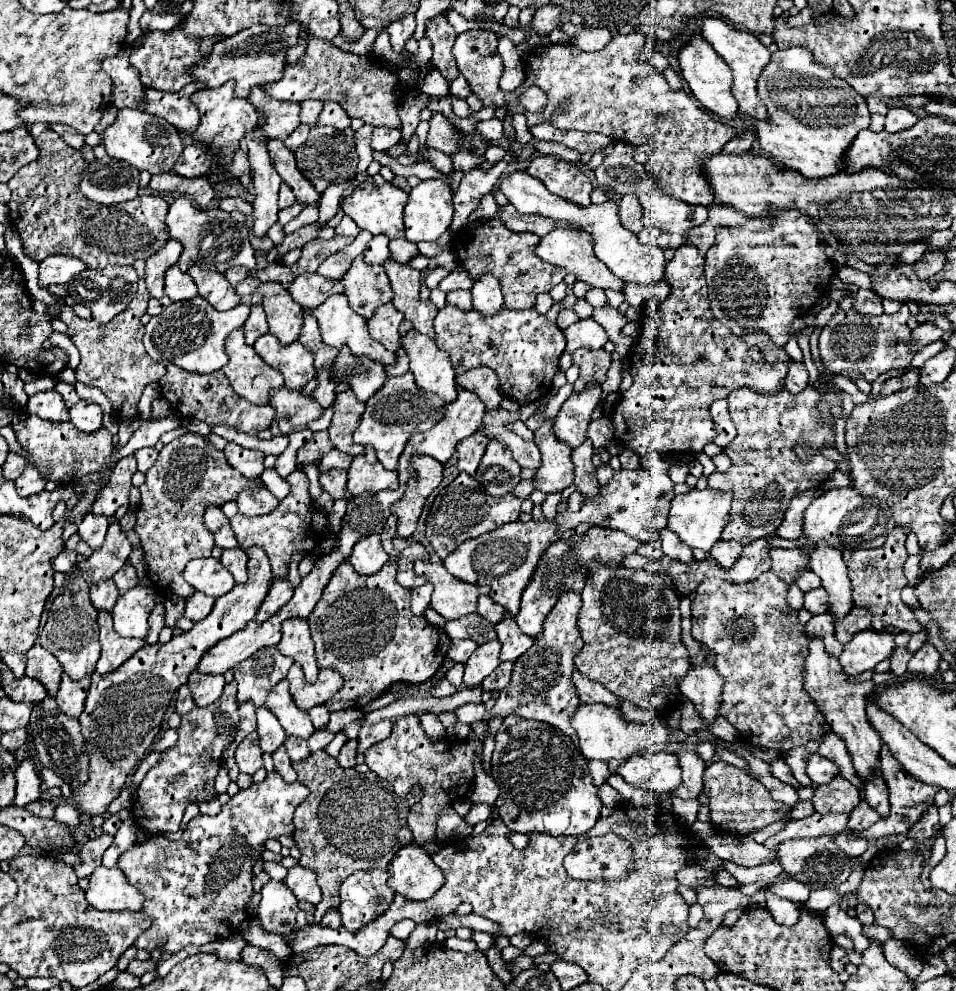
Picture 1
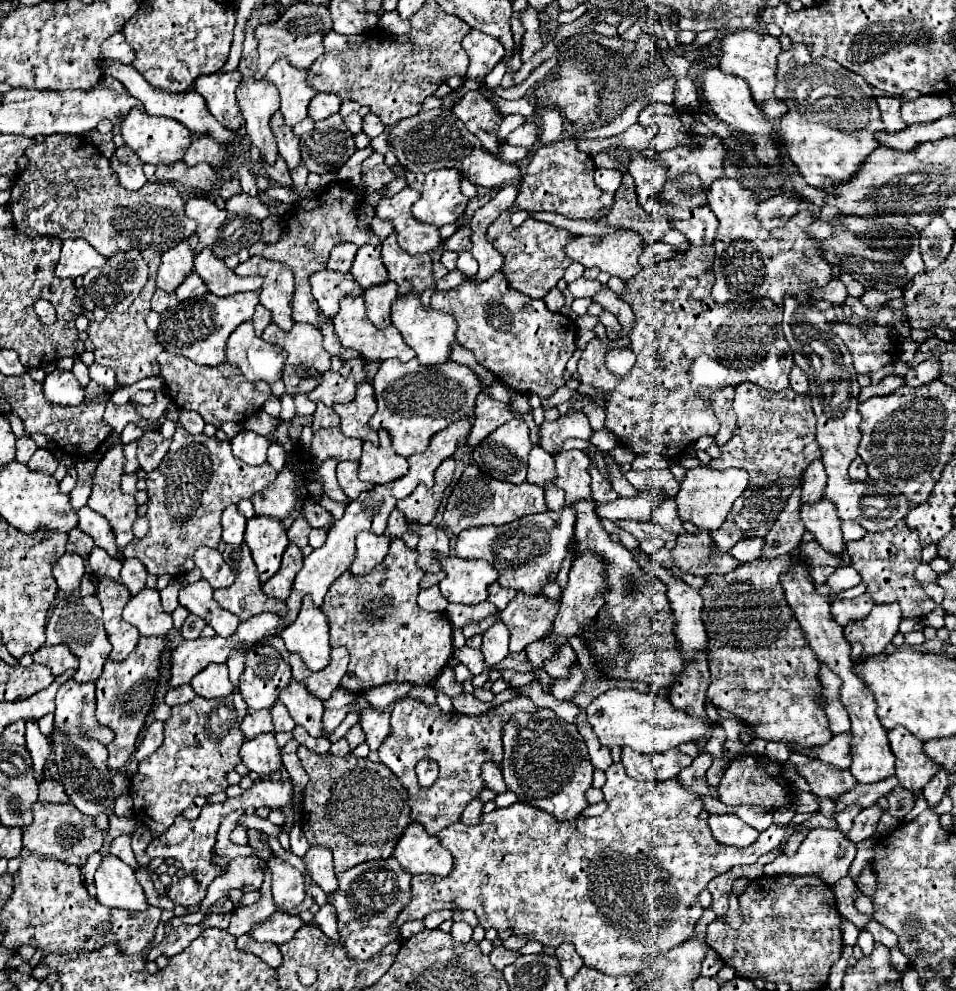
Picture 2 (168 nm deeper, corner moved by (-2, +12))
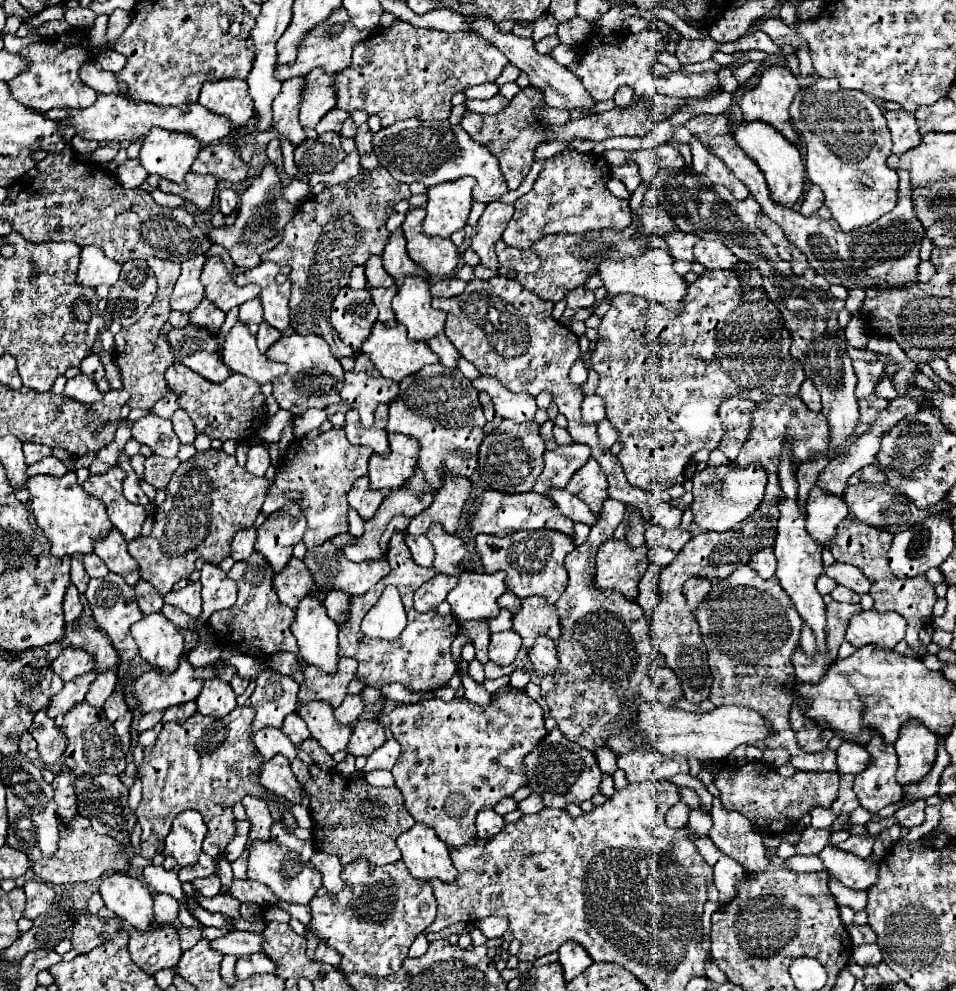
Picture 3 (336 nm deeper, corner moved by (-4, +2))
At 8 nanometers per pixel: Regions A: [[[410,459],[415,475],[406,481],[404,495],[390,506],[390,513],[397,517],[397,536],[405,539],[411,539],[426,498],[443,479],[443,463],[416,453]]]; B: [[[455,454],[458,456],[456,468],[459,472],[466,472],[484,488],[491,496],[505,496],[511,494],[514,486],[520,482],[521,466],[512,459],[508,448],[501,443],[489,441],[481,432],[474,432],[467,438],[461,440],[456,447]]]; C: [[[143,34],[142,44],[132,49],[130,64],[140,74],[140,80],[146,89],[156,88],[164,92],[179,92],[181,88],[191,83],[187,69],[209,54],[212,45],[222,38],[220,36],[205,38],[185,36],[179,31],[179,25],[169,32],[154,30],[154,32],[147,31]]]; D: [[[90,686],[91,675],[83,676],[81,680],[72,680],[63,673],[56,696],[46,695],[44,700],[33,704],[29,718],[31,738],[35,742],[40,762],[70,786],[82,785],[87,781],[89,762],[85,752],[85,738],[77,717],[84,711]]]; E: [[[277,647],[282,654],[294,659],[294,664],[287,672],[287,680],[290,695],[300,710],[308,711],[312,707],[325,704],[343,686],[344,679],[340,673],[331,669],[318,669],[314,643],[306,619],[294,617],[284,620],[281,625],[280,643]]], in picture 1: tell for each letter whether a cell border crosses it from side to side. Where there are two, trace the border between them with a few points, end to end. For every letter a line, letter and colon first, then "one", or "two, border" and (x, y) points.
A: one
B: two, border (489, 441), (475, 469), (474, 476)
C: one
D: two, border (55, 696), (57, 707), (67, 715), (76, 717)
E: two, border (294, 663), (301, 668), (304, 678), (310, 683), (315, 680), (319, 669)

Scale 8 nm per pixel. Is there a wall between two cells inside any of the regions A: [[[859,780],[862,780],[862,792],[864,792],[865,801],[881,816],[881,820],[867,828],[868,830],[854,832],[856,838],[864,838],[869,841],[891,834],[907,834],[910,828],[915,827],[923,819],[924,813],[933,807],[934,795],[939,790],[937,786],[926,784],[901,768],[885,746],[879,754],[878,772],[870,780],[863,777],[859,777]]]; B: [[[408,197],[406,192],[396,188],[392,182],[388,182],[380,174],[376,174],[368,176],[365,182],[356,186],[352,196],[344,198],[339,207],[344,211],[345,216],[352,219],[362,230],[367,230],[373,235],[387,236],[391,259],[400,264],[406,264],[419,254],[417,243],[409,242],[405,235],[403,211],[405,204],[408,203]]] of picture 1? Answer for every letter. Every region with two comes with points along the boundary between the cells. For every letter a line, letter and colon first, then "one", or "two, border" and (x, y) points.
A: two, border (877, 772), (884, 780), (889, 803), (888, 812), (881, 817)
B: one

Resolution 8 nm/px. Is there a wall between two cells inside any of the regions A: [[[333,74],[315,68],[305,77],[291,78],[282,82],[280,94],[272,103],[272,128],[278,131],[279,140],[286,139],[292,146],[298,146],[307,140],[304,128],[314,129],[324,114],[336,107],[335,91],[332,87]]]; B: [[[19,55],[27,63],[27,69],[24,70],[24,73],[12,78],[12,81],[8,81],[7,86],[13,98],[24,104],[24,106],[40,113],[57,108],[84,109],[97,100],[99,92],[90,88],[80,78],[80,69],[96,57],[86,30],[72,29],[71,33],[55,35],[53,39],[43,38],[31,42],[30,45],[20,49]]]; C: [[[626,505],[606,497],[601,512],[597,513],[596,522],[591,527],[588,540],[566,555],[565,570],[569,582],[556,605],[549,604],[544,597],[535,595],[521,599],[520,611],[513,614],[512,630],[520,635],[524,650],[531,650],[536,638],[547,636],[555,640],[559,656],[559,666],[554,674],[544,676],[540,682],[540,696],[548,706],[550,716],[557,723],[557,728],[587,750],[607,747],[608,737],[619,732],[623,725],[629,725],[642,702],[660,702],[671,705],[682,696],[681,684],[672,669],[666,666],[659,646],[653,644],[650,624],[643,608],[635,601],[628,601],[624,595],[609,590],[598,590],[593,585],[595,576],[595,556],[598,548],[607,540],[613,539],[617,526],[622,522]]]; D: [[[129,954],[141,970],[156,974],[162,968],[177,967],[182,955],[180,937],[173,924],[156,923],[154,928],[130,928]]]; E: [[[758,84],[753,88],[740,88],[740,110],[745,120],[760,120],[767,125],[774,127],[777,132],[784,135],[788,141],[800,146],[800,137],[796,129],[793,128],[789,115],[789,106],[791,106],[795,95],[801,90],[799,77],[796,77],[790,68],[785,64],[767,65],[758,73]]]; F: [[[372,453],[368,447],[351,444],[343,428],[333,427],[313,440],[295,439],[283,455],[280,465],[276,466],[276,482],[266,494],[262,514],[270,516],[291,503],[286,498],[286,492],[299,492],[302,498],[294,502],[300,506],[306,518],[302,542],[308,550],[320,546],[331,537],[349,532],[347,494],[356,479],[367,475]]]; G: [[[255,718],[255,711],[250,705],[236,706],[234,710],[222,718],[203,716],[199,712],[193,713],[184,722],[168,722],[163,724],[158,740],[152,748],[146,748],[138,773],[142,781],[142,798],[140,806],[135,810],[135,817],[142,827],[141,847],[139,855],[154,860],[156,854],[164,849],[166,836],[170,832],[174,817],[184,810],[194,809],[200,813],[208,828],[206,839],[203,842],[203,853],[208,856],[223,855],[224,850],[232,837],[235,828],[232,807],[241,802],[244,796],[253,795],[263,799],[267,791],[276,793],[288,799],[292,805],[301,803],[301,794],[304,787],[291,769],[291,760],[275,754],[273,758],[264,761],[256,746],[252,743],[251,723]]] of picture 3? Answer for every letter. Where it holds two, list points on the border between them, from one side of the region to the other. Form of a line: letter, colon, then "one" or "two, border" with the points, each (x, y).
A: two, border (305, 77), (298, 102), (298, 122), (303, 129)
B: one
C: two, border (556, 605), (561, 633), (555, 641)
D: one
E: one
F: one
G: two, border (265, 761), (258, 770), (258, 780), (266, 791)

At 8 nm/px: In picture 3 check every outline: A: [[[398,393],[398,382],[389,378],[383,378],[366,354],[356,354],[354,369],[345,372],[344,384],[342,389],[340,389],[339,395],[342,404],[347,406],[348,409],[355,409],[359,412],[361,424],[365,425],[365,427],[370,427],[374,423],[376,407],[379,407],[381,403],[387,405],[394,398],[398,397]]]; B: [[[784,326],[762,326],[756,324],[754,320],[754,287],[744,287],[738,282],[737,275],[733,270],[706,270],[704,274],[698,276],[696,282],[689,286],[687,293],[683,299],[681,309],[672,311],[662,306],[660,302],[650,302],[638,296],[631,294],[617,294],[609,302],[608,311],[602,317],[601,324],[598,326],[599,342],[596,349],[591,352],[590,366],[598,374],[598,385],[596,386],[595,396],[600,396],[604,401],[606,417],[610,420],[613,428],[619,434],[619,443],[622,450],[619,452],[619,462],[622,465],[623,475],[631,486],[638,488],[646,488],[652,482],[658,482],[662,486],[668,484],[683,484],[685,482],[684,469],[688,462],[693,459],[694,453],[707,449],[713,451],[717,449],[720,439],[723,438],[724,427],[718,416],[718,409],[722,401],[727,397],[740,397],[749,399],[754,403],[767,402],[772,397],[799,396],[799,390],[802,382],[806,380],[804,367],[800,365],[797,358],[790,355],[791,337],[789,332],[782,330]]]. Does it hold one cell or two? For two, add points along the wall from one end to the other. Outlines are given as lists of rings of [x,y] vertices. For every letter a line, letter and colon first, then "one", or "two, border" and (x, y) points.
A: one
B: one

